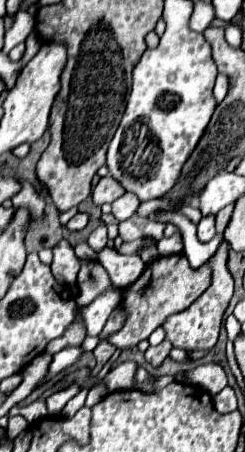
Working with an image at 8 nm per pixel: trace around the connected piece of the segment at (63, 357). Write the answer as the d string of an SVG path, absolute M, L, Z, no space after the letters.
M71 345L65 347L65 349L61 349L59 353L55 353L53 359L51 359L51 363L49 363L49 371L47 371L47 375L39 381L39 385L51 381L55 375L59 375L61 371L69 369L71 365L75 365L75 363L79 361L81 355L83 355L83 347L71 347Z

